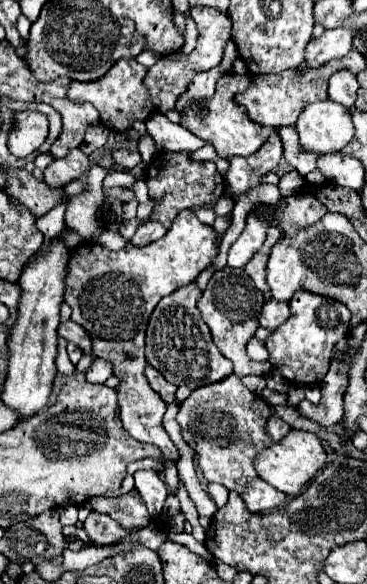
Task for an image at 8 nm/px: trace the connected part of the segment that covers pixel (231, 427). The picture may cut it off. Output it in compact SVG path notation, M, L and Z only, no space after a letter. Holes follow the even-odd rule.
M230 374L222 382L214 382L210 386L200 386L192 390L192 394L182 402L180 412L176 416L184 440L196 450L196 458L208 482L218 482L228 490L236 490L242 500L246 502L250 512L270 510L286 502L286 494L274 490L266 484L254 470L254 458L270 446L270 440L264 434L266 420L270 416L270 406L256 394L250 394L246 386L242 386L240 378ZM218 420L216 432L200 434L198 430L192 432L192 422L208 422Z

